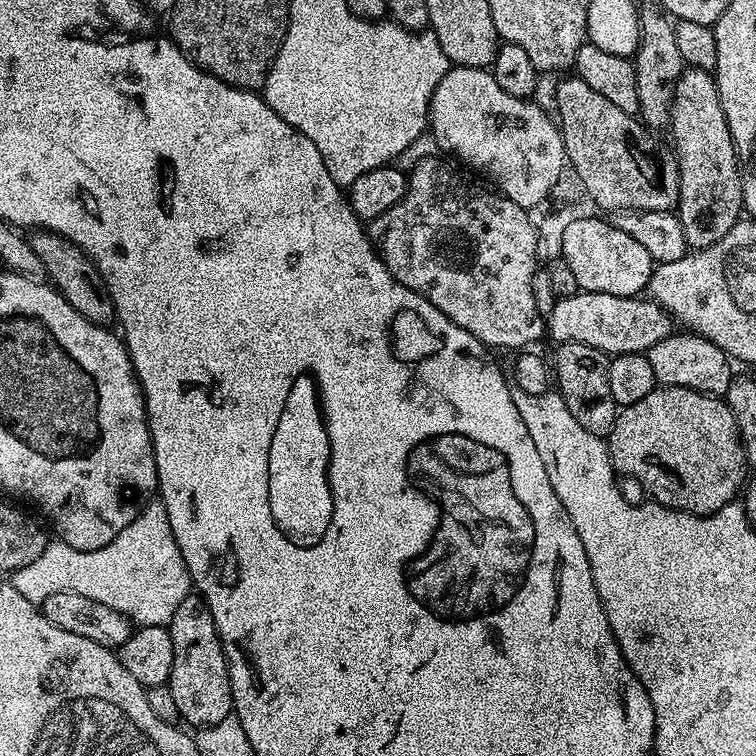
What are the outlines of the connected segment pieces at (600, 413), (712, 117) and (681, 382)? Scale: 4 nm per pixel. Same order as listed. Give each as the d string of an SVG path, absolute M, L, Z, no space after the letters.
M560 344L554 360L554 384L560 397L570 406L570 414L590 434L604 438L611 432L618 415L614 394L610 394L609 357L585 344Z
M685 67L676 83L672 111L670 113L671 147L674 149L678 174L680 175L680 202L678 215L682 224L682 234L686 234L689 249L714 246L718 238L726 238L730 230L742 218L742 161L736 155L730 130L726 127L726 116L722 114L722 102L718 98L716 77L711 71L703 68Z
M687 330L677 331L662 342L650 346L646 355L654 370L657 385L660 386L693 388L699 392L708 392L712 396L723 397L734 375L733 361L722 349L714 346L714 342Z

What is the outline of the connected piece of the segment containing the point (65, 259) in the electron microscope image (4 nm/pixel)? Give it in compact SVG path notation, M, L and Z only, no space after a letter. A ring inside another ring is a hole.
M36 230L29 235L34 254L41 259L45 275L56 290L70 302L84 318L101 326L108 326L115 319L115 308L105 290L92 260L75 243L56 232ZM111 322L111 323L110 323Z

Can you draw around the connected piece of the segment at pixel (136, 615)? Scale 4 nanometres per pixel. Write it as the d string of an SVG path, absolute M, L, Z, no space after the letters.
M159 498L149 499L118 538L93 552L72 548L59 538L49 539L46 550L30 566L11 573L10 583L22 598L37 606L43 605L50 594L77 592L102 606L110 606L110 610L118 610L136 626L166 626L194 588L174 542L166 506Z

